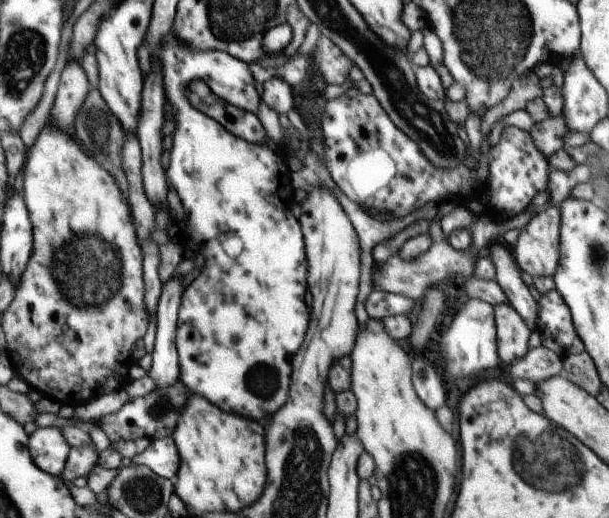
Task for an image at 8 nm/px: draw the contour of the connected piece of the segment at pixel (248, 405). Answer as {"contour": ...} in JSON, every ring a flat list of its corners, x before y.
{"contour":[[167,35,159,47,159,63,163,67,165,99,169,105,177,107,172,111,177,127,173,146,166,155,165,175,167,185,175,187,189,215,190,229,187,232,182,229,180,244,182,247,189,243,199,245,198,251,205,257,205,269,185,288,178,309,179,380,188,385,190,393,204,396,223,411,249,415,263,422,268,419,267,415,272,416,283,407,289,397,291,359,301,349,309,325,309,311,303,301,307,291,305,243,299,223,289,211,293,187,285,163,287,155,283,155,283,145,277,145,273,139,265,139,265,143,259,145,235,137,223,125,197,111,185,95,189,83,201,79,219,99,257,114,262,99,255,89,252,70,244,60,224,51,191,51,177,37]]}

